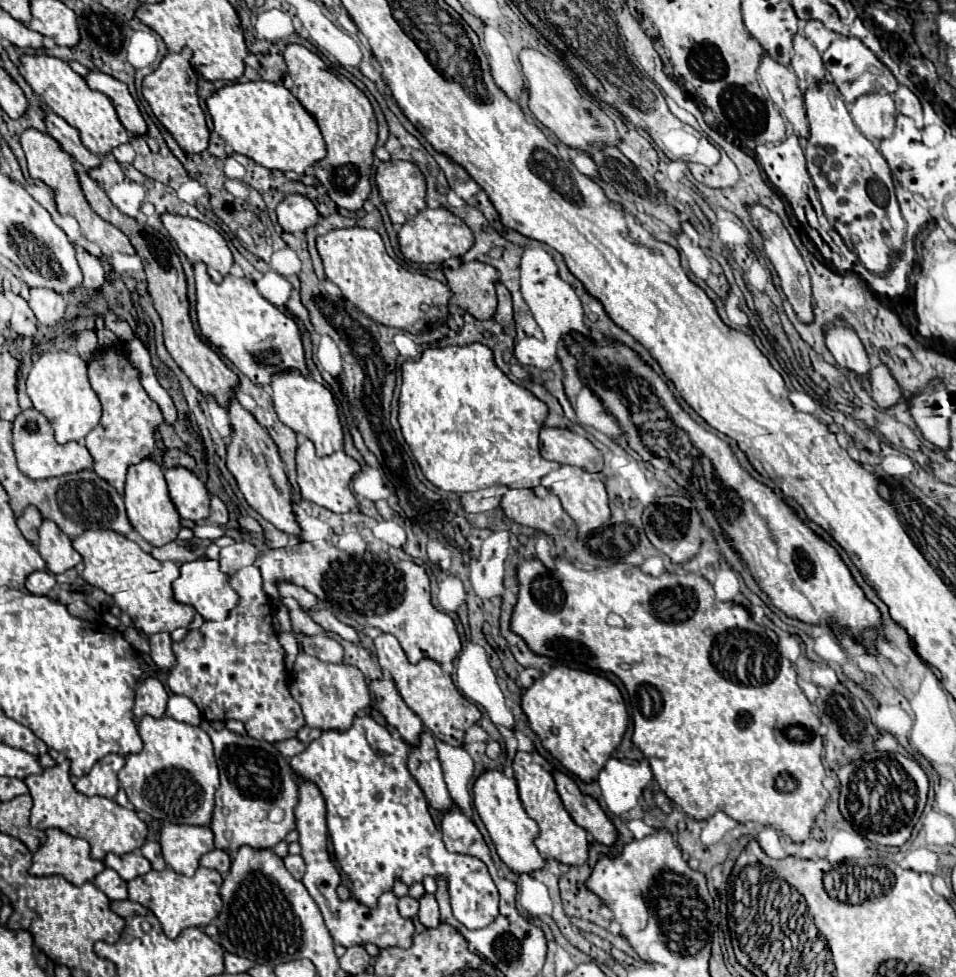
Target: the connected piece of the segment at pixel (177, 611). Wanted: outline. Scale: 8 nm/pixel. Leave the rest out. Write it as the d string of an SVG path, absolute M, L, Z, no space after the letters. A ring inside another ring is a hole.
M88 529L86 533L78 535L72 545L84 559L82 577L90 585L100 587L104 593L112 595L116 605L132 617L136 629L140 629L144 635L154 635L162 631L172 633L178 627L190 625L192 617L196 615L196 609L174 601L172 593L172 581L180 575L178 563L156 561L136 543L110 529Z

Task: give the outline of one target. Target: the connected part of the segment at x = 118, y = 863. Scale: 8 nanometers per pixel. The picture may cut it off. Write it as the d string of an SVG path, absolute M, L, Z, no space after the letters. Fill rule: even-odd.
M132 851L126 855L108 853L104 863L106 863L106 867L114 869L124 881L130 881L134 877L140 877L140 875L146 875L148 871L152 871L150 861L146 861L146 857L142 857L140 851Z

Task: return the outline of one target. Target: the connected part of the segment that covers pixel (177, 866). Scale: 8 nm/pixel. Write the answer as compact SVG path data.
M164 823L160 829L160 845L164 861L182 875L194 875L200 857L214 849L214 833L210 827Z

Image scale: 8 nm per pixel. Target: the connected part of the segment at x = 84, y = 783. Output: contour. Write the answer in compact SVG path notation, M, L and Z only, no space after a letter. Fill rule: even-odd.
M106 755L100 759L92 771L76 781L76 789L88 797L92 795L102 795L112 799L118 791L118 771L124 767L124 757L122 755Z

